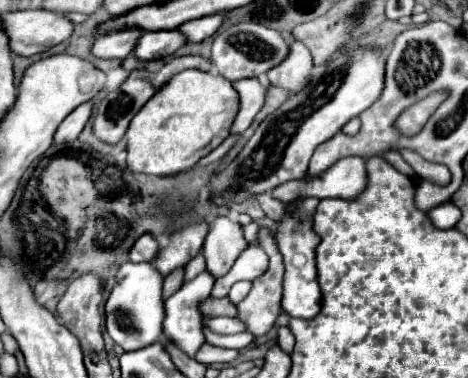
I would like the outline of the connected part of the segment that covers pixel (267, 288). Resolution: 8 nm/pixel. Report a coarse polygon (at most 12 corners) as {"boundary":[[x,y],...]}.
{"boundary":[[266,229],[258,235],[270,265],[238,303],[254,337],[280,315],[284,263]]}

